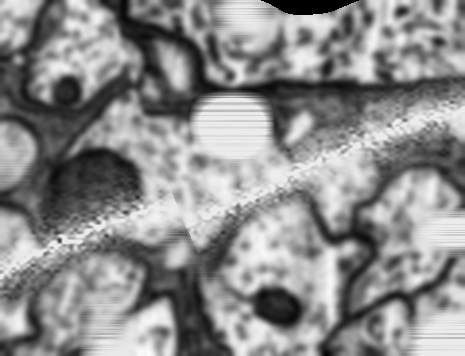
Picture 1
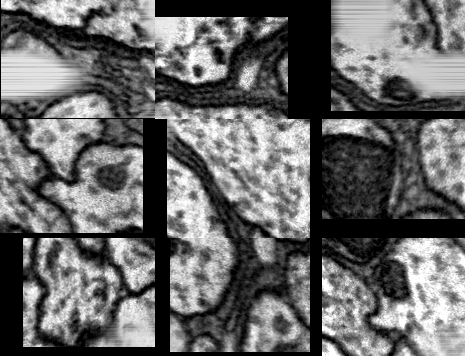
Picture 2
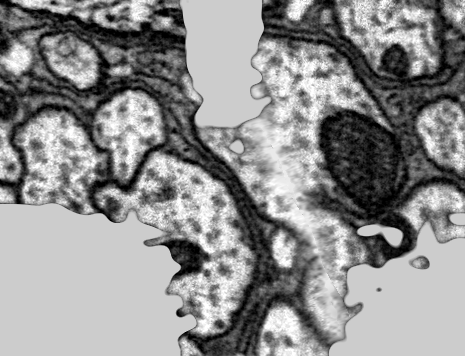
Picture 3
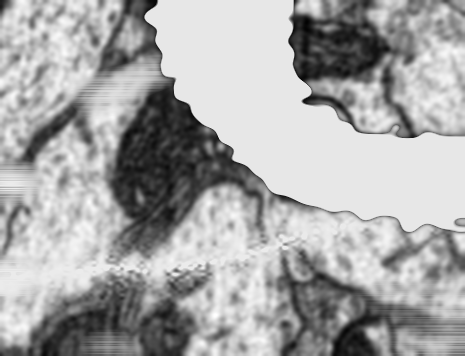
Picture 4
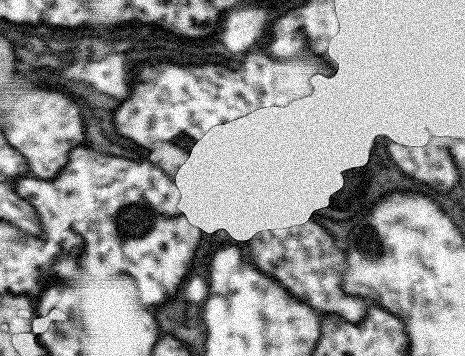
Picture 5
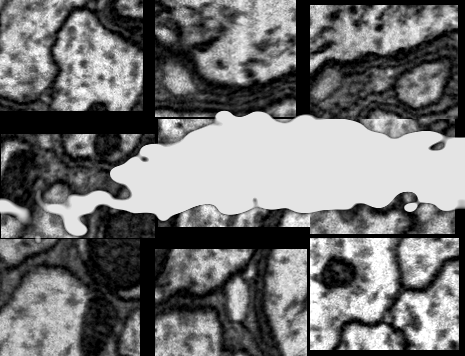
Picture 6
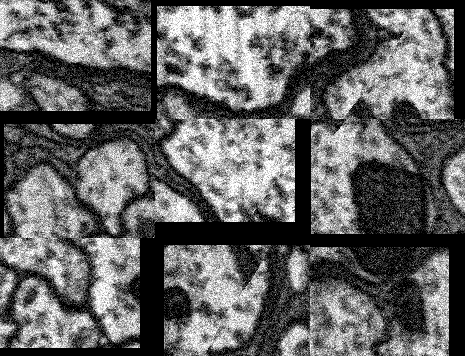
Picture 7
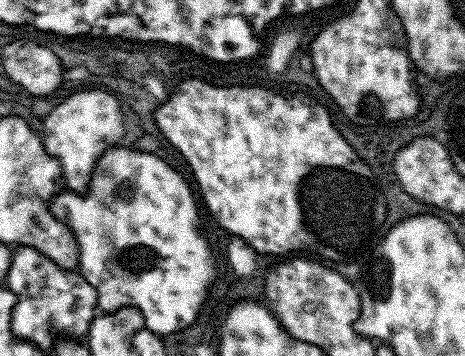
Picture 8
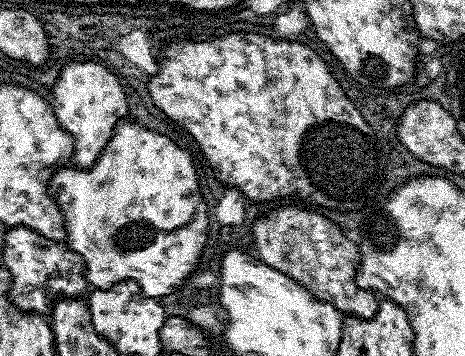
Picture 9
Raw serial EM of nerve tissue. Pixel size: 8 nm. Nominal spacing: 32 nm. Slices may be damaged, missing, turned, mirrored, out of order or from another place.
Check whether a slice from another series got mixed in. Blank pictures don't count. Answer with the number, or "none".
4

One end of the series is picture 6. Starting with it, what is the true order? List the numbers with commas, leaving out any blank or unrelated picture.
6, 7, 2, 8, 3, 1, 9, 5

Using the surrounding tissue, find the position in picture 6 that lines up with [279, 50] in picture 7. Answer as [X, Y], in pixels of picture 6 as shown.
[209, 20]

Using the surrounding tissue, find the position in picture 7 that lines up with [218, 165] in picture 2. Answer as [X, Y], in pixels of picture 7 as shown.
[214, 191]

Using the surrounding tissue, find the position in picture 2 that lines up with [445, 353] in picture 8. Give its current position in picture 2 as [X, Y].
[464, 345]

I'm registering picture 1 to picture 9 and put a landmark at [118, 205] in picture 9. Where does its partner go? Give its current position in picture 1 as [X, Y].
[297, 272]

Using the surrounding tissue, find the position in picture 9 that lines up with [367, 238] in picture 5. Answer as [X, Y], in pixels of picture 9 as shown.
[378, 223]

